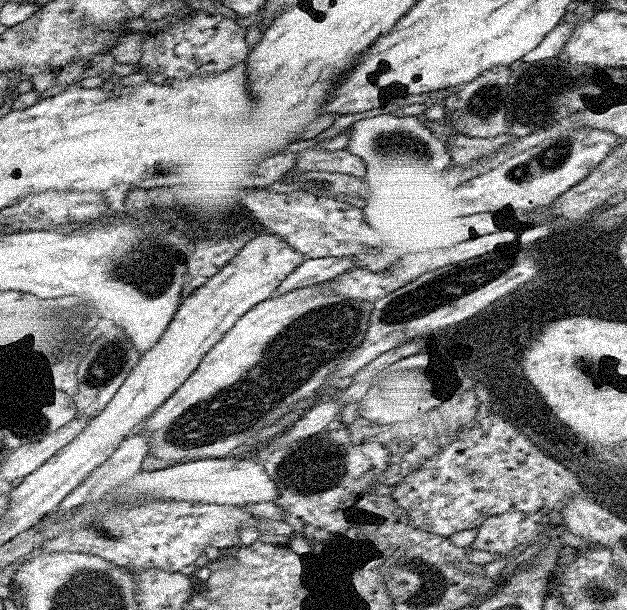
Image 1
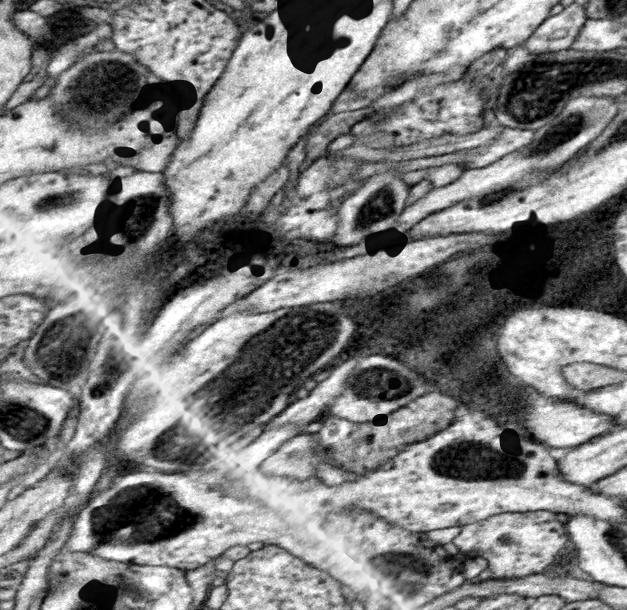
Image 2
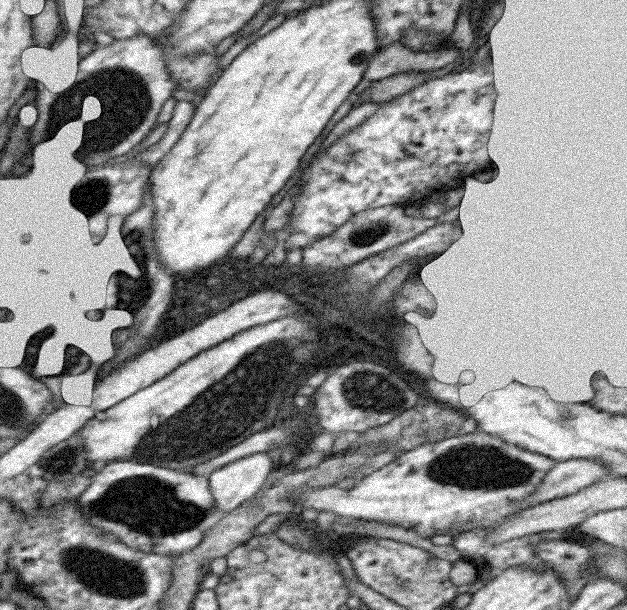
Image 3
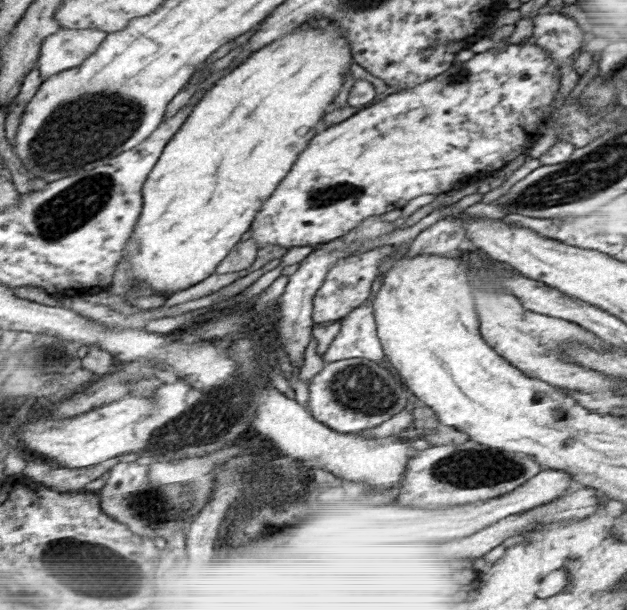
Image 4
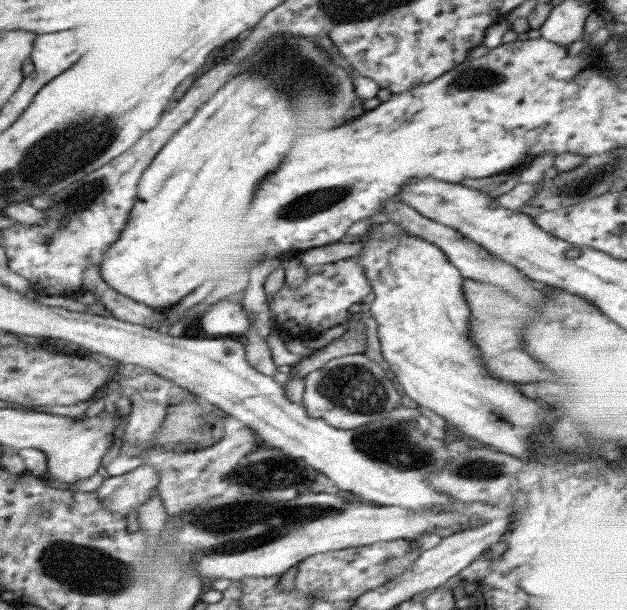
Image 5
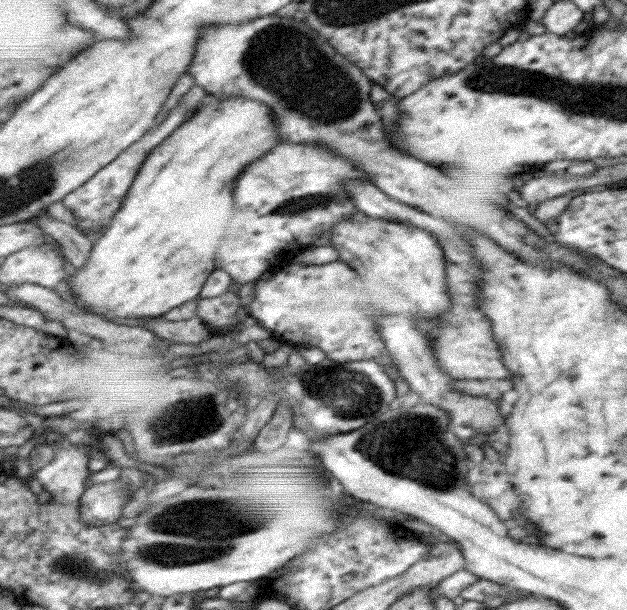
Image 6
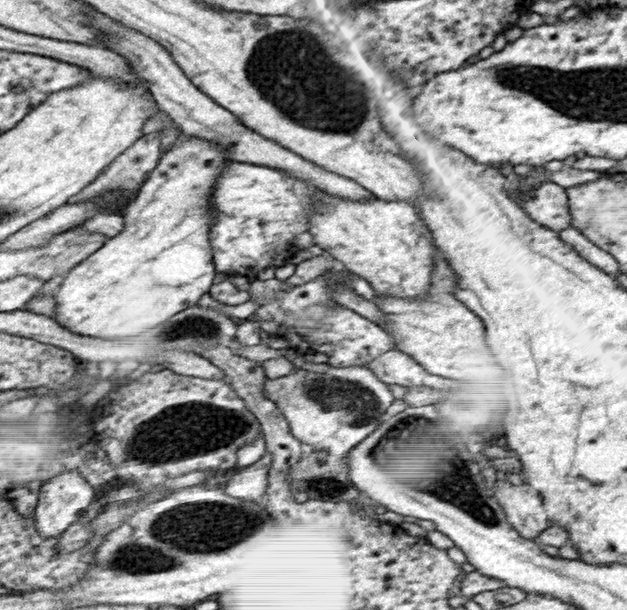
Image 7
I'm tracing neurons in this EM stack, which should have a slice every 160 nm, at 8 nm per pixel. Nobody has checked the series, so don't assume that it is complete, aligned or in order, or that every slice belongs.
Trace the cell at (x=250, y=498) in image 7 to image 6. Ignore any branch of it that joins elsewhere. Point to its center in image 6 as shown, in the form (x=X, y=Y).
(x=273, y=437)

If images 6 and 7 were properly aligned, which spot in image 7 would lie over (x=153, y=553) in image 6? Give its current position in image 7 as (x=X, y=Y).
(x=158, y=559)

